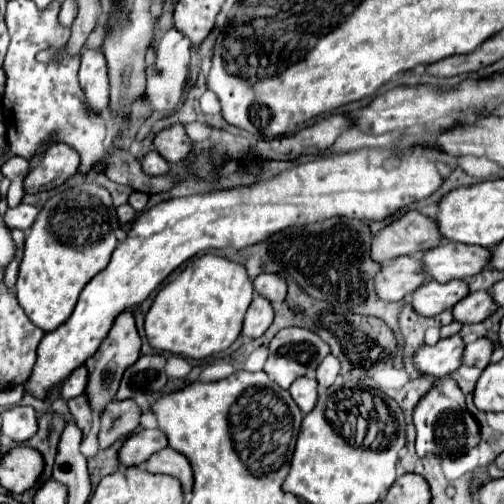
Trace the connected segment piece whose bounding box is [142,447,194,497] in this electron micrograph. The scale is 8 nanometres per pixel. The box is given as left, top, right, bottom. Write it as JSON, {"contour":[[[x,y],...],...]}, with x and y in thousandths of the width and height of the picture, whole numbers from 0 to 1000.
{"contour":[[[321,891],[313,899],[306,899],[286,923],[282,923],[294,938],[321,938],[321,942],[341,942],[361,958],[361,974],[373,986],[381,974],[381,931],[369,907],[361,907],[361,899],[349,899],[345,891]]]}

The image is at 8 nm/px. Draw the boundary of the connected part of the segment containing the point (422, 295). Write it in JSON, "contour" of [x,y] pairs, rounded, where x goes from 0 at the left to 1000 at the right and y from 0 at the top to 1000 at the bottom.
{"contour":[[[849,558],[817,581],[813,605],[829,625],[861,629],[885,613],[897,613],[925,585],[929,585],[929,565],[921,558],[893,558],[893,562]]]}

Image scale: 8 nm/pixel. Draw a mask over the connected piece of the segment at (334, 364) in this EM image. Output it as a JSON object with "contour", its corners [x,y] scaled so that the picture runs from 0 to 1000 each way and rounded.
{"contour":[[[651,704],[651,708],[635,720],[635,728],[627,732],[627,756],[631,756],[635,772],[655,768],[655,764],[663,760],[671,736],[675,736],[675,716],[667,716],[667,708]]]}

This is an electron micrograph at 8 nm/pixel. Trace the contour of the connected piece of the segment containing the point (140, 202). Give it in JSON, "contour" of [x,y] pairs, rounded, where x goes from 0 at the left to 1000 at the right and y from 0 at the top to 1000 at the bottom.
{"contour":[[[266,379],[254,395],[254,403],[266,411],[266,419],[282,423],[290,415],[290,403],[294,403],[294,383],[282,383],[282,379]]]}

